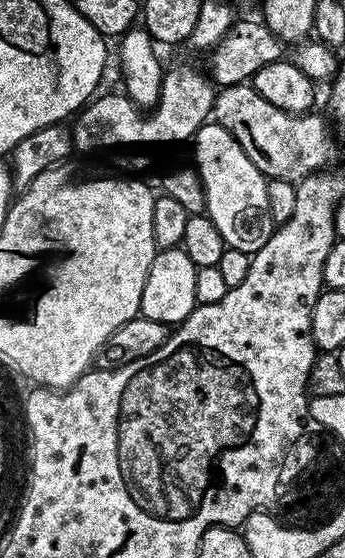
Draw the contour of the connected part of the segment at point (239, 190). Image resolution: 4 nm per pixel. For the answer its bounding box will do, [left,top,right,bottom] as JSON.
[192,122,276,254]

